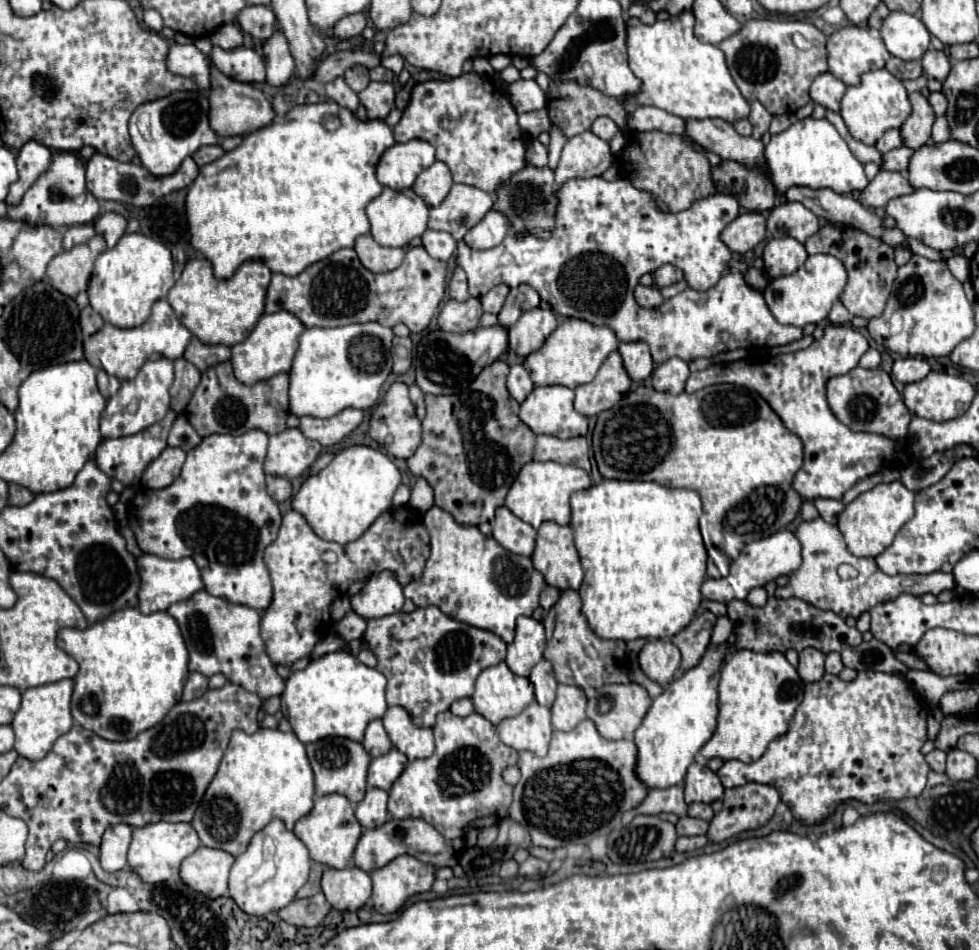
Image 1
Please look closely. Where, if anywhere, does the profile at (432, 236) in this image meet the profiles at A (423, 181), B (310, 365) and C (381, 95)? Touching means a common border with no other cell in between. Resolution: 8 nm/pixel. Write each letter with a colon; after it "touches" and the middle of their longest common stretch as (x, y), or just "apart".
A: apart
B: apart
C: apart

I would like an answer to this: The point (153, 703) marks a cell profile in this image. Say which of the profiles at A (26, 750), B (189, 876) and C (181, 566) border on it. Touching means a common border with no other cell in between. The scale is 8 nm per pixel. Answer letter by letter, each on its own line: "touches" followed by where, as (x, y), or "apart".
A: touches (70, 702)
B: apart
C: touches (151, 612)

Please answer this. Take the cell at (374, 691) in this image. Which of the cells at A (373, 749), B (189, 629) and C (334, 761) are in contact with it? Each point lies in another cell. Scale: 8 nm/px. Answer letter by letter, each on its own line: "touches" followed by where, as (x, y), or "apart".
A: touches (367, 726)
B: touches (283, 688)
C: touches (333, 736)

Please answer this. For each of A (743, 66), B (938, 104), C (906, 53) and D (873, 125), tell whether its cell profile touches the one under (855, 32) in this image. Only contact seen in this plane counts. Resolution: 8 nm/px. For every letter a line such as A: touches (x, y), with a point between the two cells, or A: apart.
A: touches (826, 53)
B: apart
C: touches (883, 43)
D: touches (863, 73)

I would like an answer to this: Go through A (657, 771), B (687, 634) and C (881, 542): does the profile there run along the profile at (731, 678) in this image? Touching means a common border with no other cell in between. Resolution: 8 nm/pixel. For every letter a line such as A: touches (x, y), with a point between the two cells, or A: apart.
A: touches (717, 705)
B: apart
C: apart

